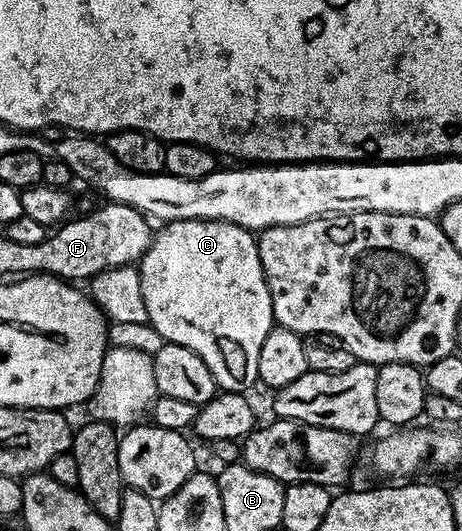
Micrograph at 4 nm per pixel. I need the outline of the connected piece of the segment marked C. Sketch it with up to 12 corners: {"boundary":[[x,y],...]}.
{"boundary":[[171,221],[139,260],[148,326],[221,391],[274,327],[254,232]]}

